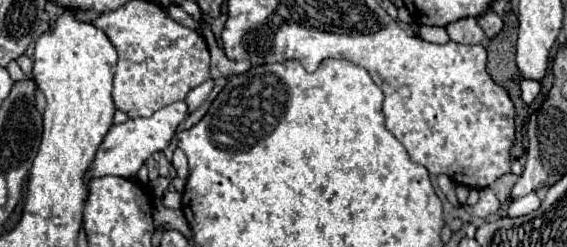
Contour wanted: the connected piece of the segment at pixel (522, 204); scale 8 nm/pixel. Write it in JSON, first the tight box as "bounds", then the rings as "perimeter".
{"bounds":[508,193,540,217],"perimeter":[[[530,193],[530,195],[524,195],[520,199],[514,199],[510,203],[510,209],[508,209],[508,217],[520,217],[520,215],[528,215],[532,211],[536,211],[540,207],[540,199],[536,193]]]}

